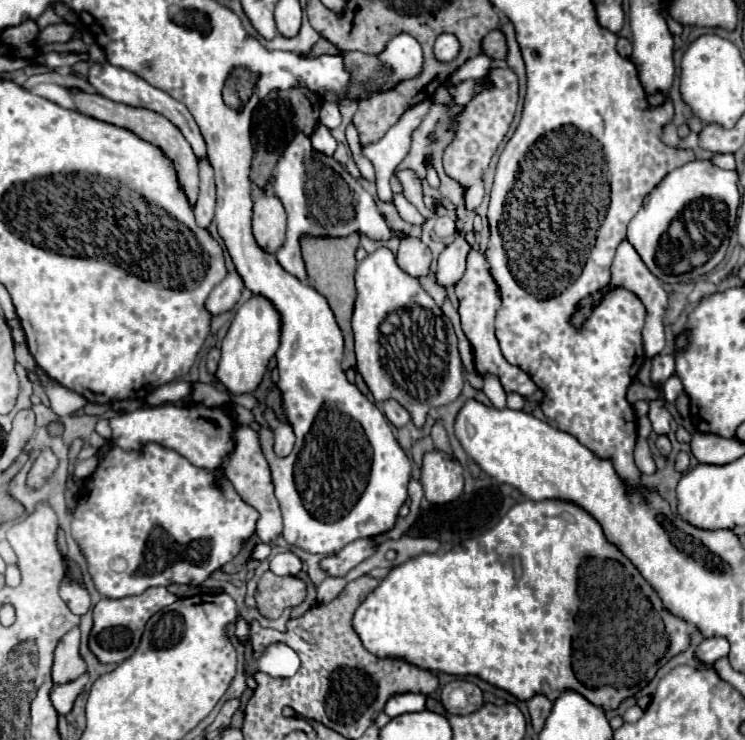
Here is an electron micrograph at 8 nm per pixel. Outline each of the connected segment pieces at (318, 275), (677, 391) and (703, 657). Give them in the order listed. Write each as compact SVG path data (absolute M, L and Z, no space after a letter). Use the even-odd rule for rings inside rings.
M353 233L349 237L333 239L333 237L303 237L301 249L303 249L303 261L307 269L307 281L313 289L317 289L329 303L331 311L335 313L337 325L343 331L345 337L345 359L343 369L355 367L355 353L353 353L353 331L351 331L351 315L353 315L353 303L357 297L353 273L355 273L355 251L359 247L359 235Z
M677 375L669 377L669 379L665 381L665 385L663 385L663 395L665 395L667 403L675 405L675 399L677 399L681 393L683 393L683 385L681 385L679 377L677 377Z
M711 637L703 639L703 643L695 649L695 657L701 665L713 665L717 659L727 657L729 643L723 637Z

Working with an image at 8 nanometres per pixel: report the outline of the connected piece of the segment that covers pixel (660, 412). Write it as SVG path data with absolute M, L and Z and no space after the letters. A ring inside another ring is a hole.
M663 395L655 401L649 401L649 419L653 423L653 431L657 435L667 435L670 431L670 423L673 419L671 413L667 411L665 407L665 401L663 401Z

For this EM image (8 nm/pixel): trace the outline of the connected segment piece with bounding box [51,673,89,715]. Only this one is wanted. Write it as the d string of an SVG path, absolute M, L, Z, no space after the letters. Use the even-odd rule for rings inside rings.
M83 673L79 675L75 681L67 681L63 685L55 685L51 691L51 701L55 705L55 709L59 711L59 715L65 715L67 711L71 711L75 699L83 693L85 685L89 681L89 675Z

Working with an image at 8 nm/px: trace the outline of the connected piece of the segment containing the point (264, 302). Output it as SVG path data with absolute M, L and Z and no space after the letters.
M251 295L235 313L235 319L221 345L221 361L217 379L233 393L251 393L263 379L269 359L279 349L281 315L263 295Z

